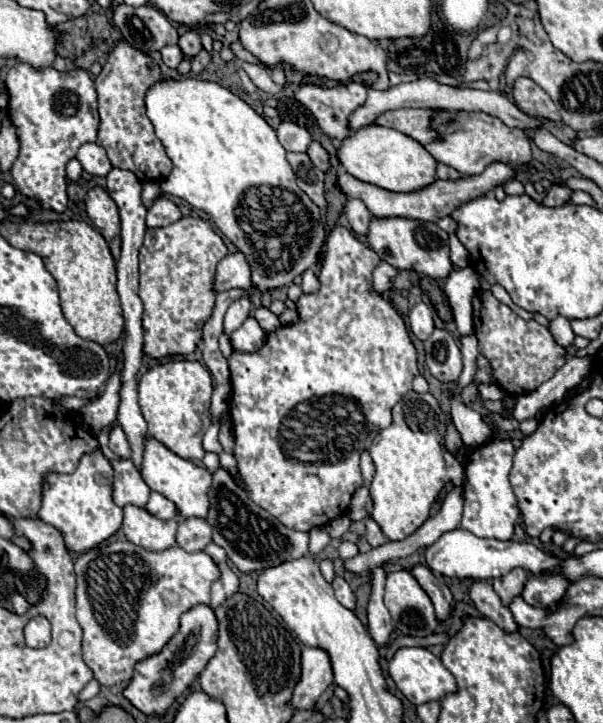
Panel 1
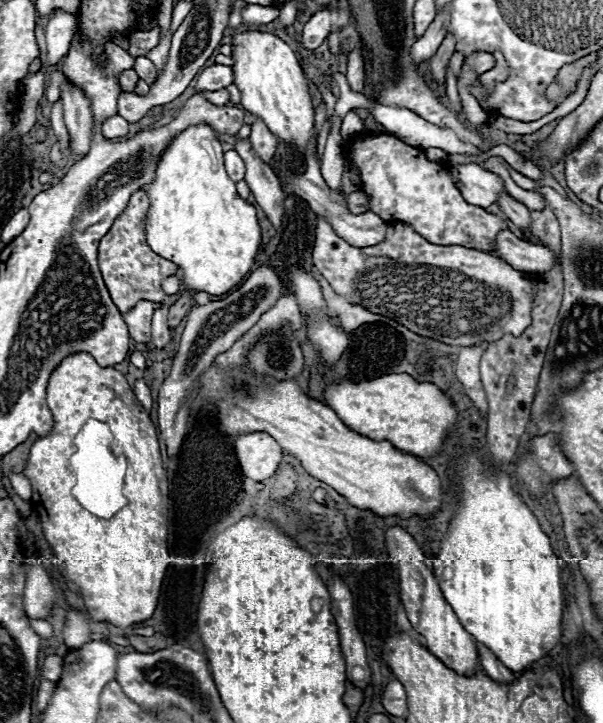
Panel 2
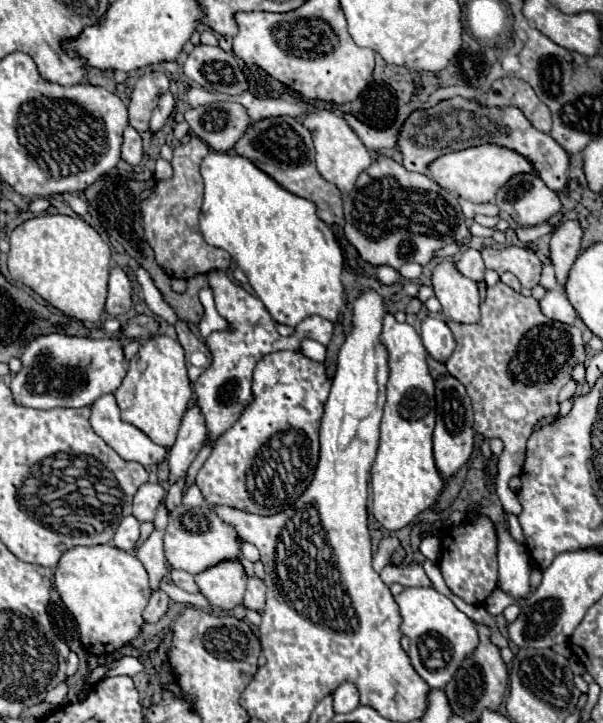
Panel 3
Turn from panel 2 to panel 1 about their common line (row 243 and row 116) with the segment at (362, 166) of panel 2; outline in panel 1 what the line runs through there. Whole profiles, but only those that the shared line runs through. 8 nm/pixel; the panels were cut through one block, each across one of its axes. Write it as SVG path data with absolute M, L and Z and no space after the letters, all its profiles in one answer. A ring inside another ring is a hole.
M434 110L432 128L438 132L438 140L426 144L426 150L442 164L452 166L462 176L480 174L488 164L500 160L514 168L530 162L530 140L524 130L502 124L496 116L484 112L448 112Z

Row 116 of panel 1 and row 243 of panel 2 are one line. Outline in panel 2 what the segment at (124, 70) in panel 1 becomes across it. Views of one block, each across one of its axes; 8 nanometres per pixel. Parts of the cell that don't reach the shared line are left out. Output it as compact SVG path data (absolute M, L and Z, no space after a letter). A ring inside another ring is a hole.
M138 190L132 194L128 208L116 218L110 232L100 240L98 248L98 264L104 276L104 282L110 290L110 296L118 310L126 314L138 300L164 302L166 294L162 290L162 280L174 276L178 266L162 256L158 256L146 242L146 216L150 210L150 198L146 190Z

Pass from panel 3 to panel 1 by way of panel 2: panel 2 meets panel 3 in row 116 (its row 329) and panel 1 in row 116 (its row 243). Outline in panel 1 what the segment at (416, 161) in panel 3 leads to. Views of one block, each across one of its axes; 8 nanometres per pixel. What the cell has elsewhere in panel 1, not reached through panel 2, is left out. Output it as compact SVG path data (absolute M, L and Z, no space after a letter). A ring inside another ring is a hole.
M346 82L334 88L322 88L316 84L298 86L294 98L302 102L318 120L318 126L330 138L346 138L350 134L346 118L352 110L364 104L368 88L360 82ZM402 108L402 110L390 110L382 114L376 124L394 128L410 138L414 138L420 144L428 144L438 138L438 134L430 128L430 114L432 110L416 110L416 108Z

